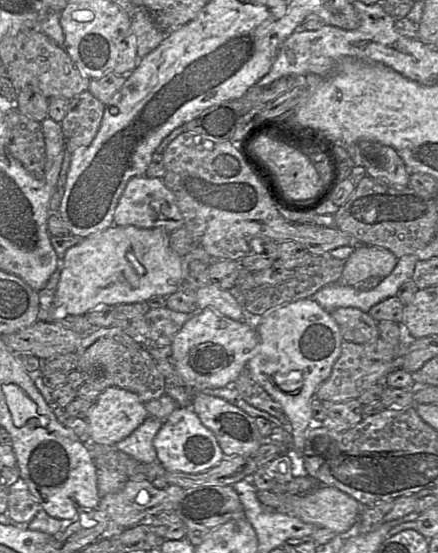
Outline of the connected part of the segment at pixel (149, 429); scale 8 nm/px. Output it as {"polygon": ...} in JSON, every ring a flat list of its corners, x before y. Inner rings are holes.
{"polygon":[[149,417,128,437,118,442,118,450,132,456,143,463,157,461,157,453,153,446,153,439,160,430,163,422,155,417]]}

